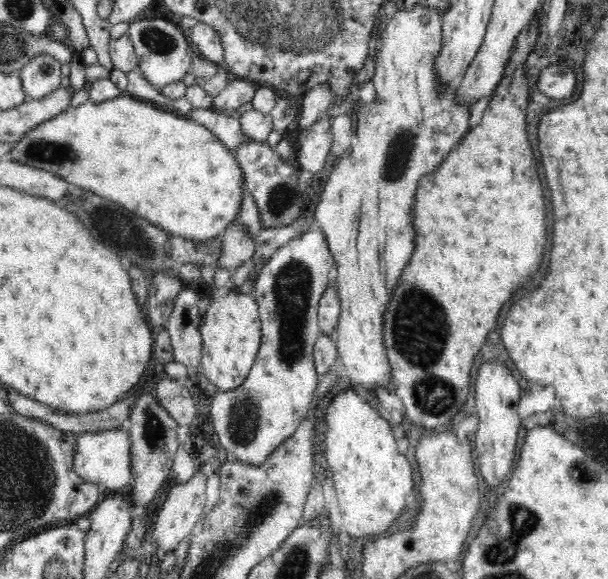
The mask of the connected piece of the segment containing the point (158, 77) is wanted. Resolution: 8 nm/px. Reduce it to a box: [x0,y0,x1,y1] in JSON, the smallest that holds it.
[128,19,197,93]

